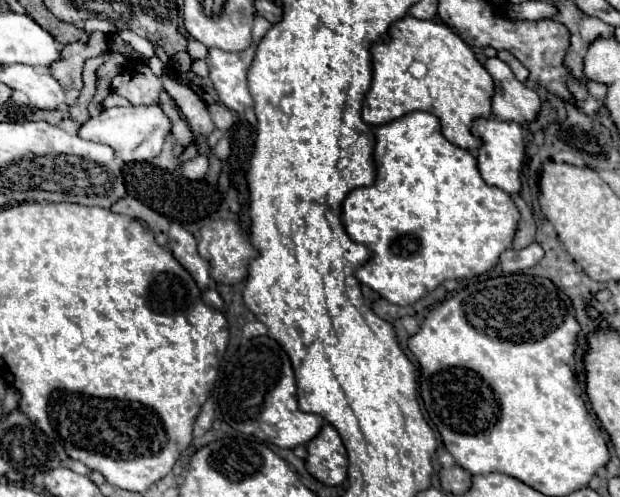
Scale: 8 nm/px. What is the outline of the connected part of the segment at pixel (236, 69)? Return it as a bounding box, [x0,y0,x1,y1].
[206,16,272,114]

